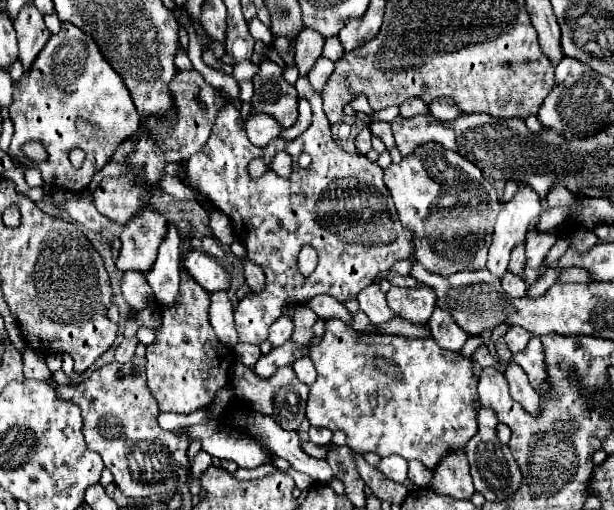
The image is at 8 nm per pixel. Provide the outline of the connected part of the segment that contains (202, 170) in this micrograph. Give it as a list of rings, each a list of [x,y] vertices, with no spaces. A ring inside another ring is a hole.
[[[299,76],[295,82],[295,88],[301,98],[309,100],[313,110],[313,122],[311,126],[297,136],[295,140],[283,140],[275,138],[265,148],[259,148],[251,144],[251,140],[245,134],[245,122],[241,120],[241,112],[233,106],[233,102],[227,102],[221,112],[217,114],[217,120],[213,124],[213,132],[201,148],[201,152],[193,154],[185,162],[185,182],[197,190],[201,196],[205,196],[217,210],[221,210],[225,216],[229,216],[233,224],[233,232],[237,240],[247,248],[247,258],[255,264],[259,264],[265,272],[265,288],[257,296],[241,298],[235,308],[235,328],[239,334],[239,342],[249,342],[259,346],[267,340],[269,326],[281,316],[283,304],[303,304],[305,300],[317,296],[317,294],[329,294],[337,298],[339,302],[347,302],[351,298],[357,298],[357,294],[375,282],[375,278],[389,270],[395,260],[409,258],[413,252],[413,240],[411,232],[405,232],[401,222],[397,220],[397,212],[393,206],[393,200],[389,196],[389,190],[383,182],[383,170],[369,162],[361,154],[349,154],[345,152],[333,138],[331,138],[331,126],[325,118],[321,94],[315,92],[307,80],[307,76]],[[283,150],[293,158],[293,172],[289,178],[283,178],[275,174],[273,170],[267,170],[261,178],[251,178],[247,172],[247,164],[253,158],[261,158],[267,166],[271,164],[273,156]],[[309,244],[319,254],[319,264],[311,276],[301,276],[297,268],[297,256],[301,248]]]

